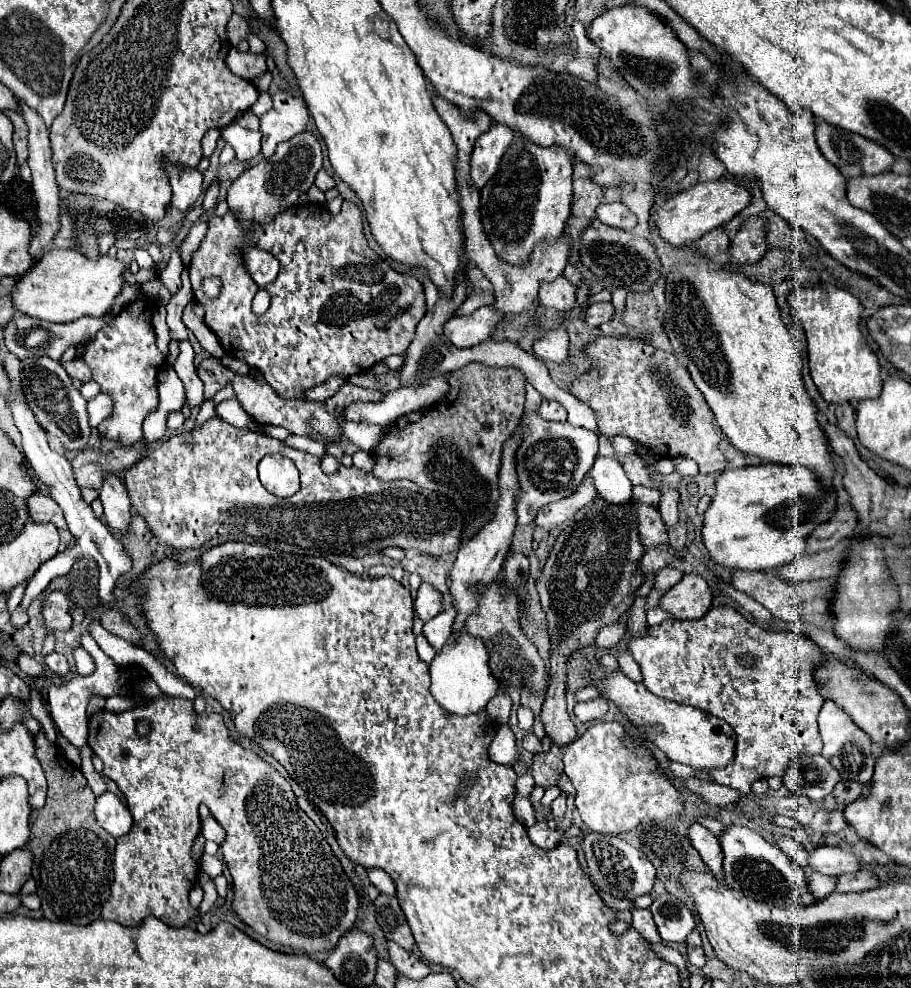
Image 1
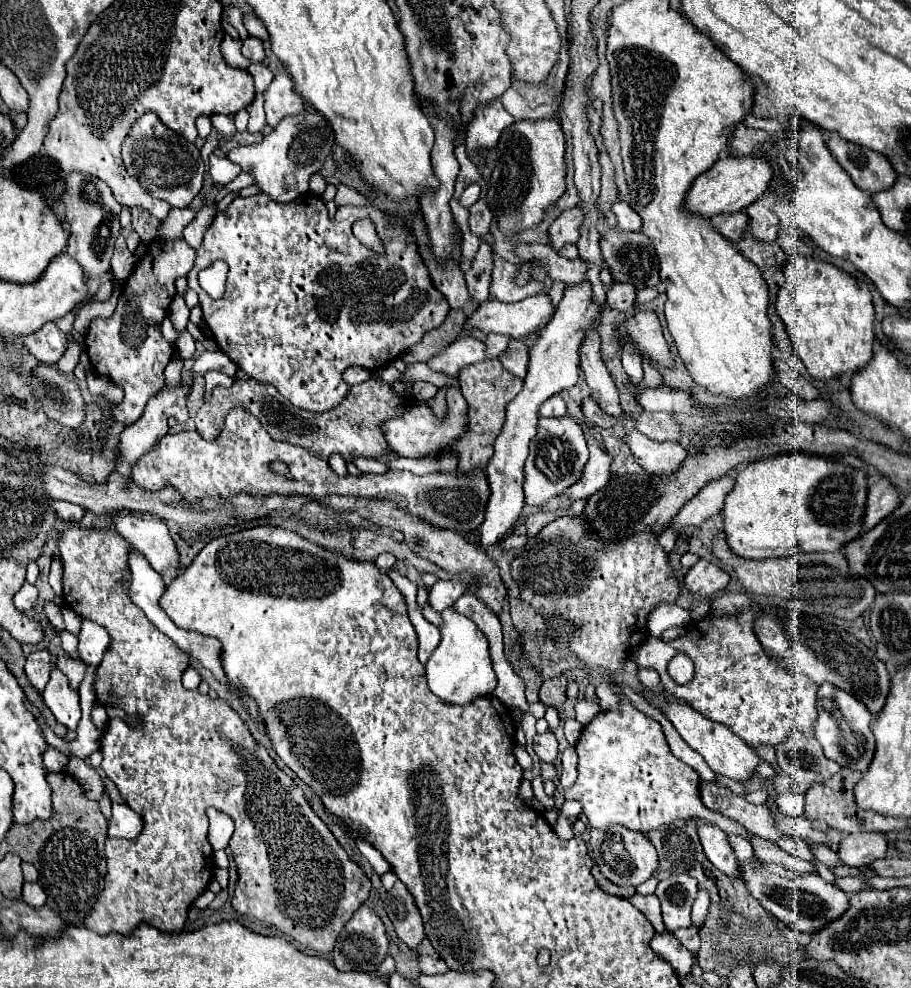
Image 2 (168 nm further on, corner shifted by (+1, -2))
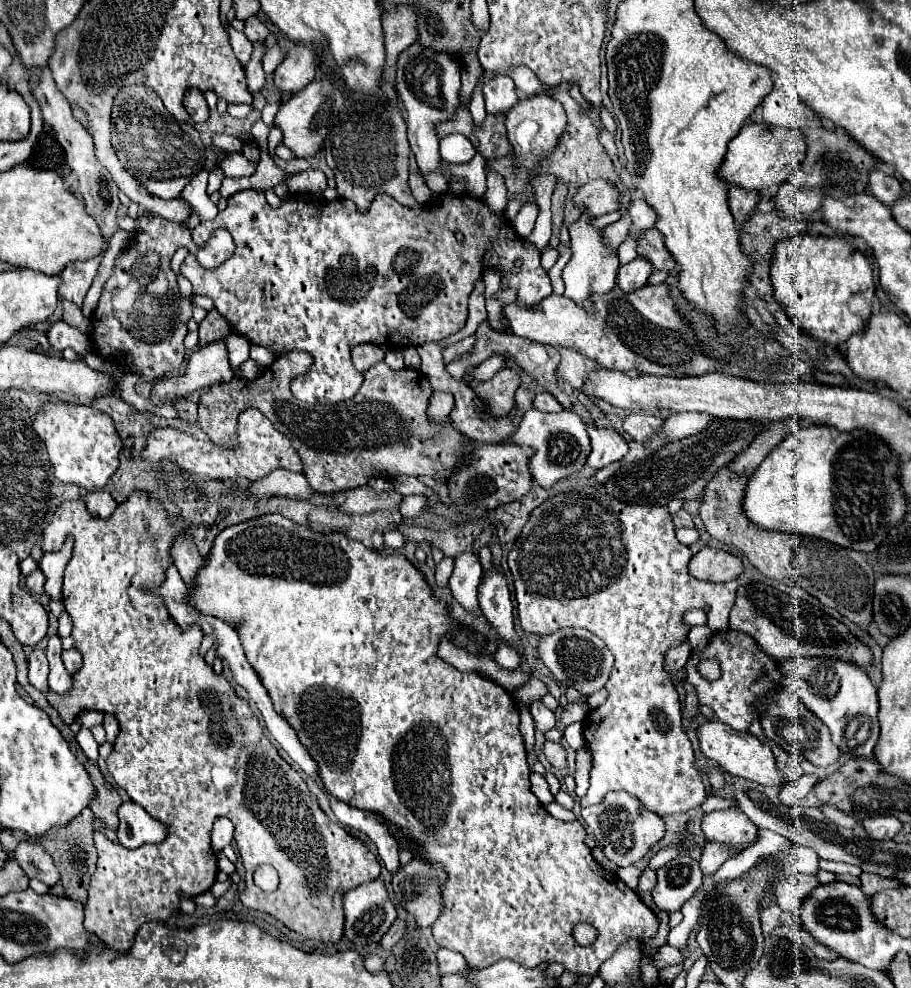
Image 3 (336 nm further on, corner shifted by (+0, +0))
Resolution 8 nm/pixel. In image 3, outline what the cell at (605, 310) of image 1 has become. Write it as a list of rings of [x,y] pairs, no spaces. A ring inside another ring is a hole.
[[[636,257],[634,261],[626,263],[624,267],[618,269],[618,277],[616,277],[616,285],[620,289],[624,289],[624,293],[632,293],[632,289],[640,289],[646,285],[648,277],[652,273],[652,267],[646,259]]]

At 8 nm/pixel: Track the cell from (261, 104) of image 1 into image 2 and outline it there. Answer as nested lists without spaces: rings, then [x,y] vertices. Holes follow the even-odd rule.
[[[253,63],[247,71],[253,75],[253,79],[255,79],[255,89],[257,89],[259,93],[263,93],[263,91],[267,89],[267,85],[273,81],[271,69],[269,69],[267,65],[263,65],[263,63]]]

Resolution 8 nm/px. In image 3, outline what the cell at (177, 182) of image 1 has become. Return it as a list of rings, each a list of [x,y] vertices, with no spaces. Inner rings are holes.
[[[144,85],[124,87],[112,109],[112,145],[114,151],[140,185],[160,199],[176,199],[182,189],[204,169],[204,145],[200,133],[190,123],[176,121],[162,105],[160,97]]]

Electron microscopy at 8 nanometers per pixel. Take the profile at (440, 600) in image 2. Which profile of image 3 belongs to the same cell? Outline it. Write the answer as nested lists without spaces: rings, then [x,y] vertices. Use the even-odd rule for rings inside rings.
[[[464,553],[454,561],[454,573],[450,577],[452,597],[474,617],[482,617],[478,603],[478,585],[482,579],[482,567],[478,555]]]

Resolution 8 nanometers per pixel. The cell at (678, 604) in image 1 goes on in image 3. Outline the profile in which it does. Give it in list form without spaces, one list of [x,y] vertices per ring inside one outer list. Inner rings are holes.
[[[704,547],[688,563],[692,577],[702,581],[732,581],[742,573],[742,561],[722,549]]]

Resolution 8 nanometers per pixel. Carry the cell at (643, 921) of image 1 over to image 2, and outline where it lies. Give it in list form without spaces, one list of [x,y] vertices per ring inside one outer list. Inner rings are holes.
[[[635,893],[631,899],[629,899],[637,909],[643,911],[643,915],[647,915],[647,919],[651,921],[651,925],[655,927],[655,931],[663,931],[665,925],[661,921],[661,905],[659,905],[659,899],[655,893],[651,895],[639,895]]]

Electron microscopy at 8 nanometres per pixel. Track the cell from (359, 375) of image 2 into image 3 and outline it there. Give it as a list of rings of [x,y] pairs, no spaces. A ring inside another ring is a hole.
[[[356,345],[352,349],[352,363],[354,367],[364,373],[370,365],[374,363],[380,363],[384,359],[384,353],[386,353],[386,347],[384,345]]]

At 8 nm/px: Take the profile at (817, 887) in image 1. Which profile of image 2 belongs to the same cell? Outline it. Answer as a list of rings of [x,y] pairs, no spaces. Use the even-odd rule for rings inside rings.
[[[841,877],[841,879],[835,881],[835,885],[841,887],[847,895],[859,893],[859,891],[863,891],[863,889],[871,889],[871,885],[869,885],[865,879],[861,879],[861,877]]]

